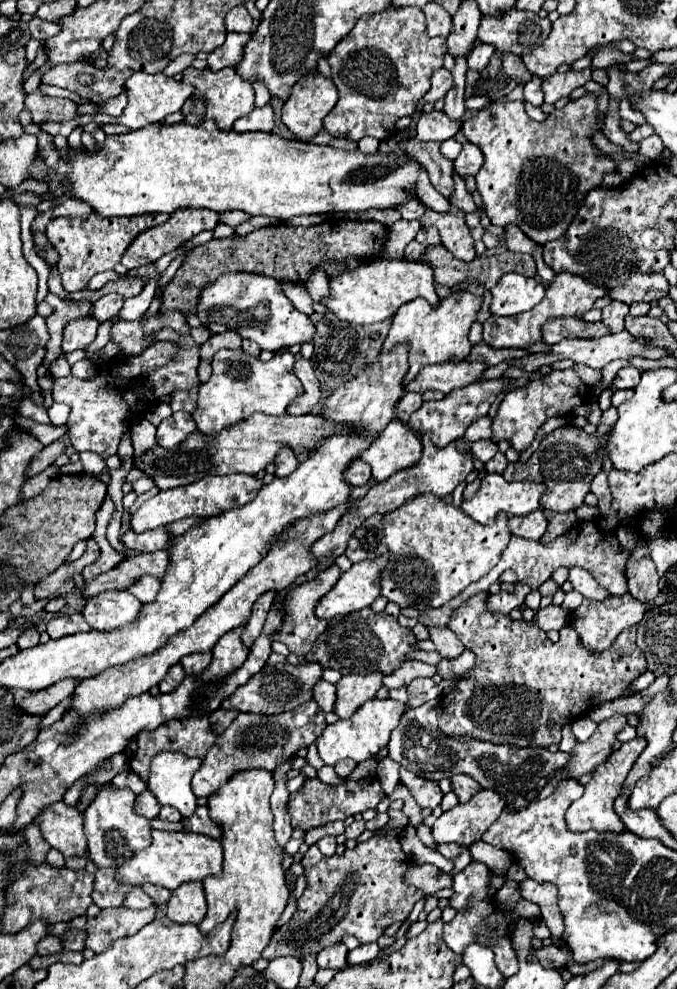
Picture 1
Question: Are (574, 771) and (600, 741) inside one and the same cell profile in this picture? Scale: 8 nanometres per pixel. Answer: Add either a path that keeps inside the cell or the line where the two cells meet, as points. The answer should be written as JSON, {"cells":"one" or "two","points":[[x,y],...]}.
{"cells":"one","points":[[583,755]]}

